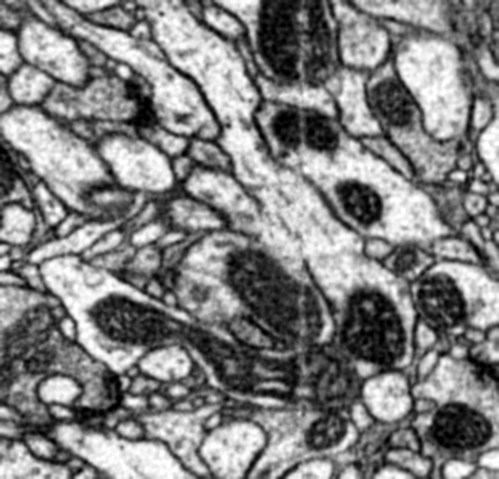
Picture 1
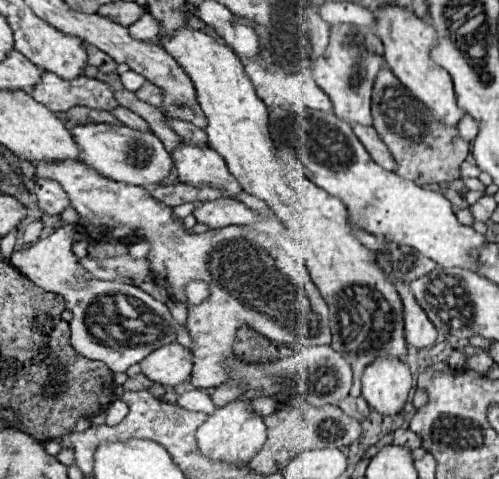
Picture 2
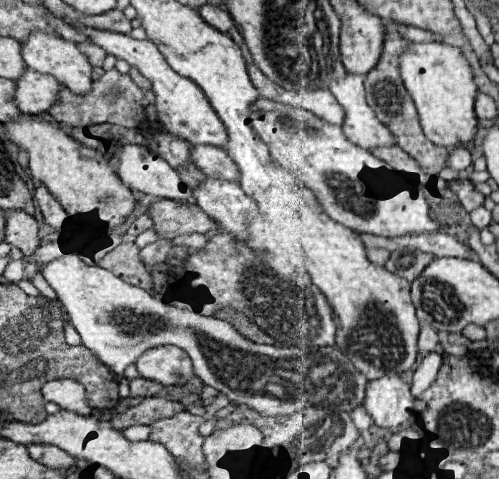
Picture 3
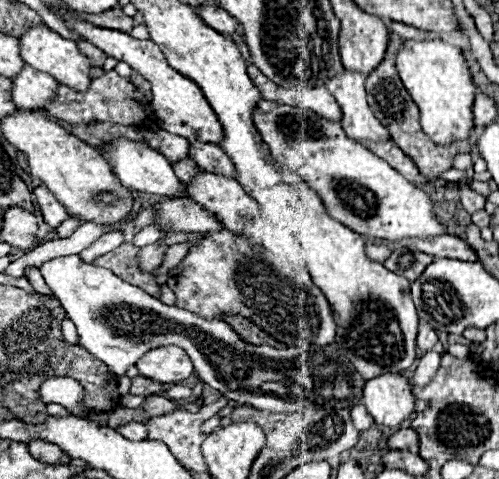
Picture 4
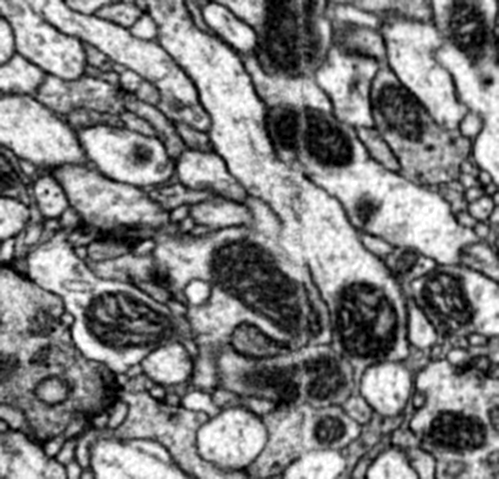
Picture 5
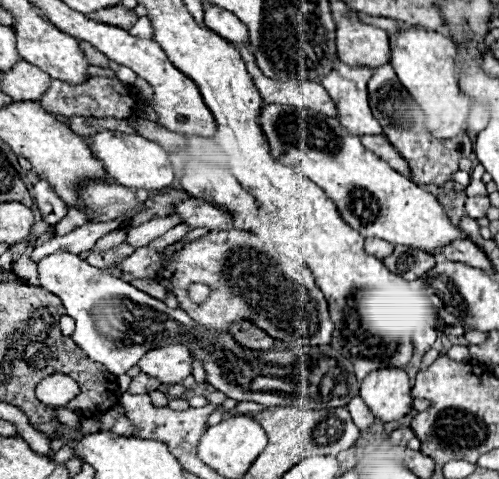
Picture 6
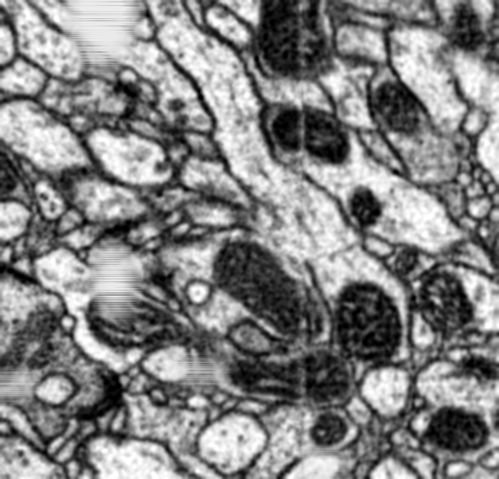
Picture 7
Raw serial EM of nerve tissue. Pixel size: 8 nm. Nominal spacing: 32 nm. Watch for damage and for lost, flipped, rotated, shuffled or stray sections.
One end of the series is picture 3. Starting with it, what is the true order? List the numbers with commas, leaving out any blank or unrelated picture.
3, 4, 1, 6, 7, 5, 2

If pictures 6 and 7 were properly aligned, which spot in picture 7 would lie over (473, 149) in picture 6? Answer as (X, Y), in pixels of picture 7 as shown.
(473, 149)

